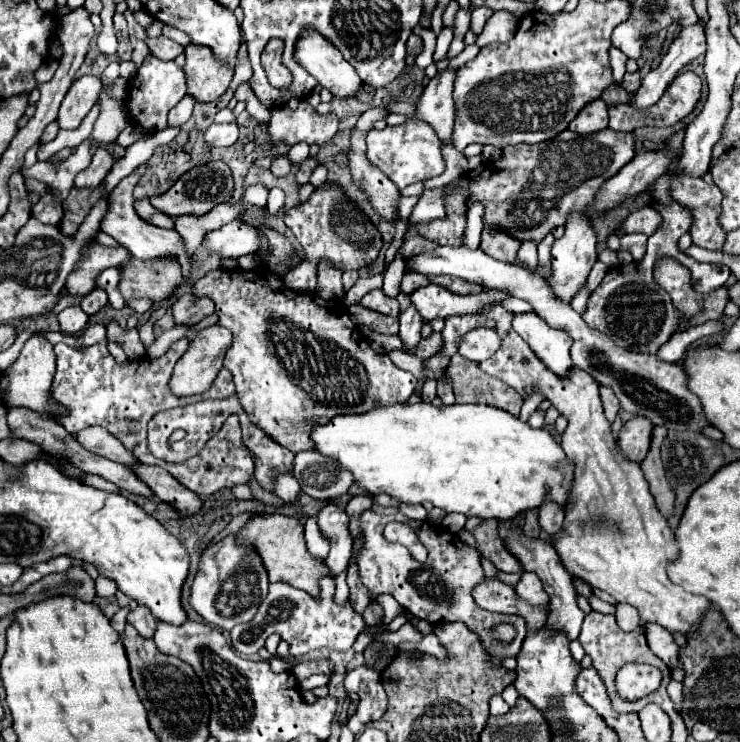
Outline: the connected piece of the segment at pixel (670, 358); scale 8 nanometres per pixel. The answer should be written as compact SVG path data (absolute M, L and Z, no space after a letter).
M706 322L706 324L700 324L700 326L692 326L692 328L684 330L684 332L676 332L666 344L660 346L656 356L662 358L664 362L678 362L682 358L684 350L692 342L696 342L696 340L700 340L704 336L718 334L718 332L722 332L722 324L720 322Z

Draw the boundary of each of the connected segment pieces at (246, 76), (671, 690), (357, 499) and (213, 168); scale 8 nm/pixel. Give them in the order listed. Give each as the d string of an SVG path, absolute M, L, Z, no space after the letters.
M242 38L240 42L240 50L238 50L238 58L236 58L236 68L234 68L234 78L230 88L236 90L238 84L248 82L252 78L252 68L250 68L250 60L248 60L248 52L246 52L246 42Z
M670 680L668 682L668 696L672 698L672 702L674 702L674 708L680 712L680 700L682 700L682 684L678 682L678 680Z
M360 494L360 496L354 496L348 504L346 504L346 514L360 514L362 510L368 510L372 506L372 498L370 494Z
M208 162L202 166L196 166L194 170L188 170L186 174L182 174L174 186L170 186L170 190L166 190L164 194L152 196L150 202L162 210L164 214L176 218L176 216L184 216L184 214L192 214L192 216L204 216L208 214L214 206L222 204L230 192L234 188L232 182L232 172L224 162Z

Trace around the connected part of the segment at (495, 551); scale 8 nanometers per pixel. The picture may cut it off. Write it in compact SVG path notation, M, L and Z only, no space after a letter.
M468 518L466 522L466 530L474 532L476 542L478 542L478 550L480 554L484 554L484 558L488 558L500 572L520 572L522 564L518 562L518 558L514 558L504 542L498 536L496 530L498 522L494 518Z

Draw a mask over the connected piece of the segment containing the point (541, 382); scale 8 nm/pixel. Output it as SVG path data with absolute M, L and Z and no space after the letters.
M500 304L486 306L482 314L448 316L444 320L444 330L440 332L442 350L436 356L458 354L458 338L478 328L482 322L496 322L494 330L498 332L502 344L494 356L478 362L480 370L506 382L522 398L532 392L540 392L546 400L550 400L560 416L568 420L568 428L562 434L562 448L574 464L574 482L568 494L564 524L560 532L550 534L562 566L570 572L570 576L592 588L608 592L618 602L634 604L642 622L656 622L670 632L690 634L710 602L704 596L688 594L668 580L664 566L668 560L676 558L678 550L674 544L674 532L658 510L640 466L636 462L626 462L616 452L610 422L604 416L598 382L580 368L572 368L564 378L546 370L546 364L512 330L510 316L512 314L504 312Z

